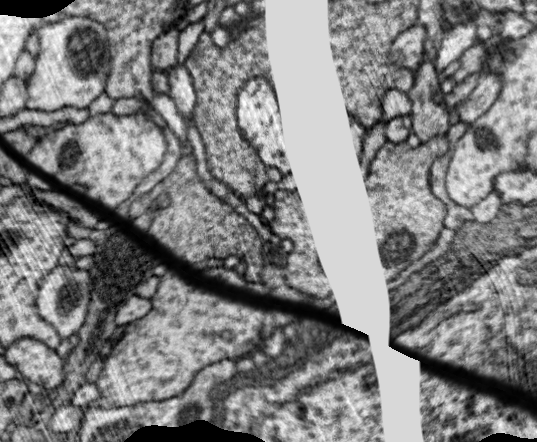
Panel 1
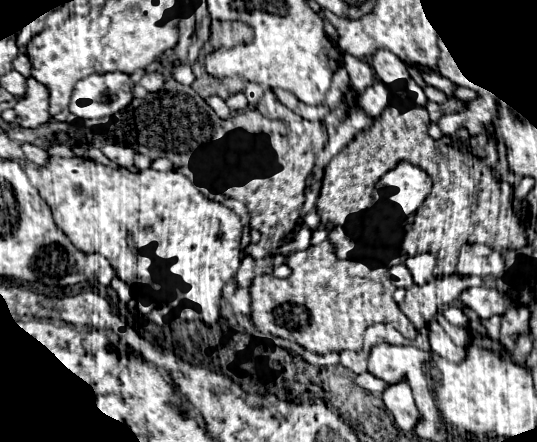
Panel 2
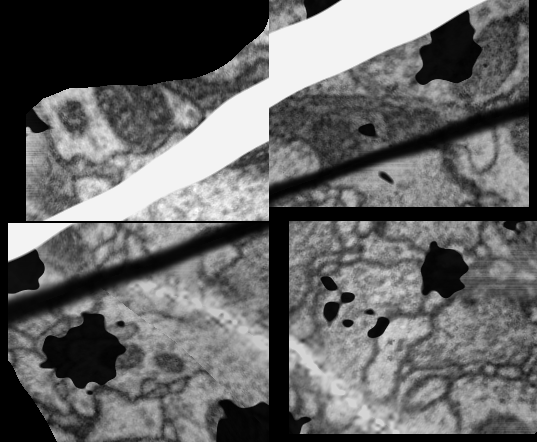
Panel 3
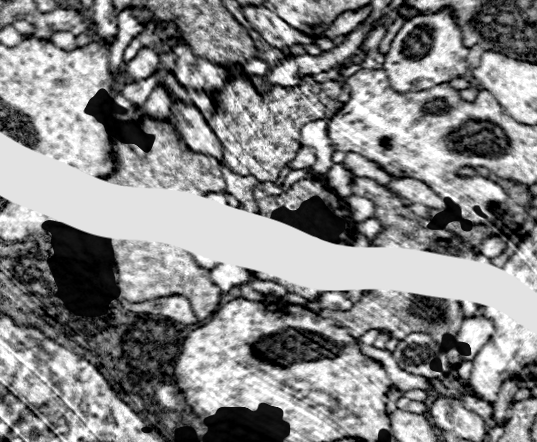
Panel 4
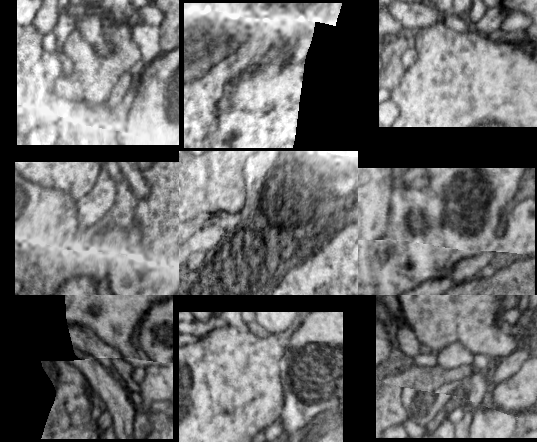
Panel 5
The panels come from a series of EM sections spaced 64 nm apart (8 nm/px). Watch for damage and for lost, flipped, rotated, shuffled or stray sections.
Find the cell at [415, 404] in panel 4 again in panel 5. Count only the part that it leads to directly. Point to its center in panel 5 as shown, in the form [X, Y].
[462, 431]

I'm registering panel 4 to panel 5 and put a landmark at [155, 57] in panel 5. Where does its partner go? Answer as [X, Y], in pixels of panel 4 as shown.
[312, 313]

